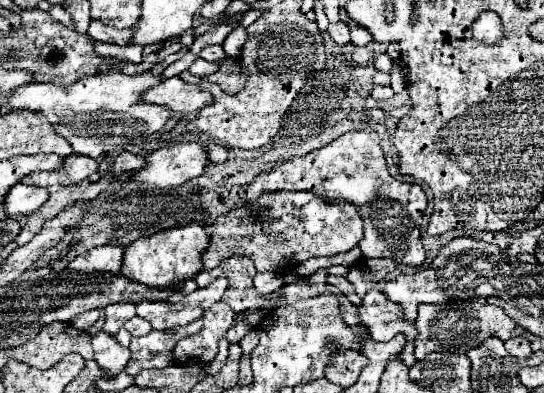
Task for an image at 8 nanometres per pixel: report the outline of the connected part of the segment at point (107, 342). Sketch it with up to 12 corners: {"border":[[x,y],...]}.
{"border":[[92,335],[96,363],[108,377],[118,375],[130,359],[114,335]]}

